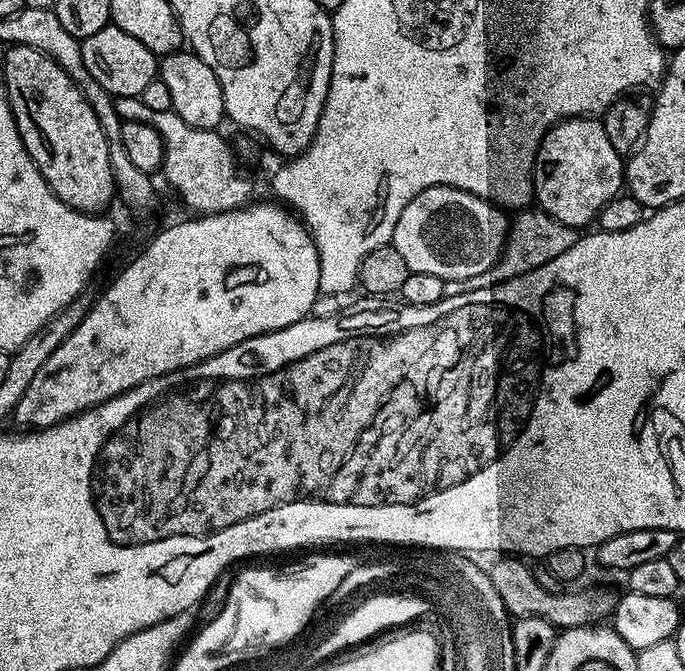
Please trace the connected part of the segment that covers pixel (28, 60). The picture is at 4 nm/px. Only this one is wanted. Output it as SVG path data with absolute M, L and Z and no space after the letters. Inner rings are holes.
M21 44L11 45L5 52L8 53L4 56L3 87L8 94L8 105L12 108L12 117L16 119L18 134L42 178L46 178L50 190L59 200L66 202L66 206L89 214L104 210L117 193L110 154L107 153L106 134L102 134L102 126L98 126L98 118L90 102L86 102L73 80L46 54Z

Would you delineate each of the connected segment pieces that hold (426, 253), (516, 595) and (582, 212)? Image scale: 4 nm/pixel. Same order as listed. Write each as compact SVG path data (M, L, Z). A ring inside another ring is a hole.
M439 184L428 191L418 194L406 206L404 216L398 218L396 235L391 247L402 254L402 262L406 262L409 272L429 272L438 274L443 280L465 280L474 278L495 266L504 250L504 242L508 238L510 220L503 211L497 210L487 200L478 198L469 192L451 188L449 184Z
M500 558L496 565L490 568L493 584L498 594L501 595L502 602L505 603L505 608L508 611L509 617L519 618L522 616L537 616L543 620L549 620L557 630L566 628L582 628L591 625L593 622L600 622L603 618L611 617L616 610L617 593L607 592L604 588L592 588L589 592L572 592L576 590L564 590L551 592L541 586L536 580L535 571L530 567L527 568L525 561L520 558Z
M571 116L550 129L538 146L536 160L532 164L532 190L535 203L539 211L547 216L553 216L558 222L577 230L587 229L589 227L587 224L591 220L593 223L599 217L602 206L621 195L626 184L625 167L625 161L618 154L618 150L610 146L610 138L606 138L606 130L599 119Z

